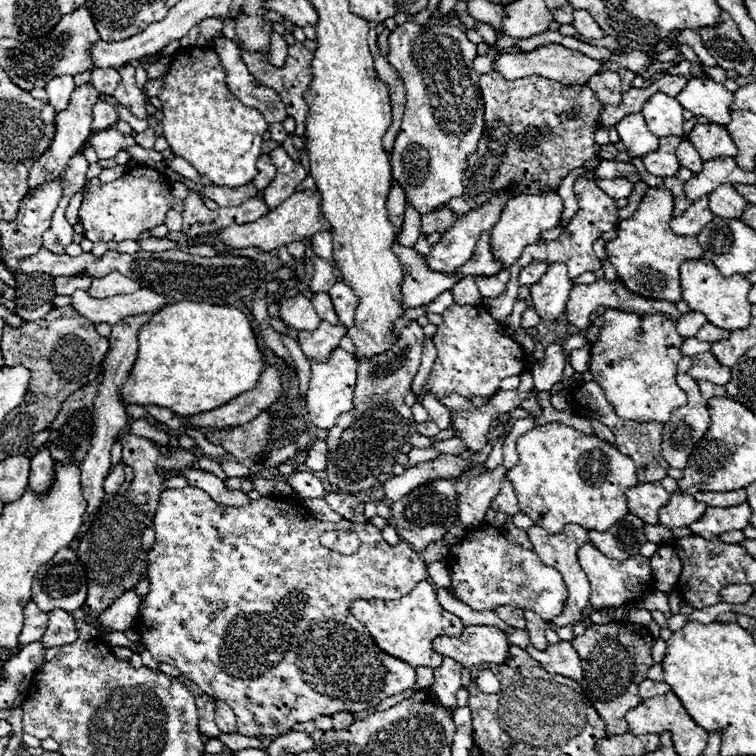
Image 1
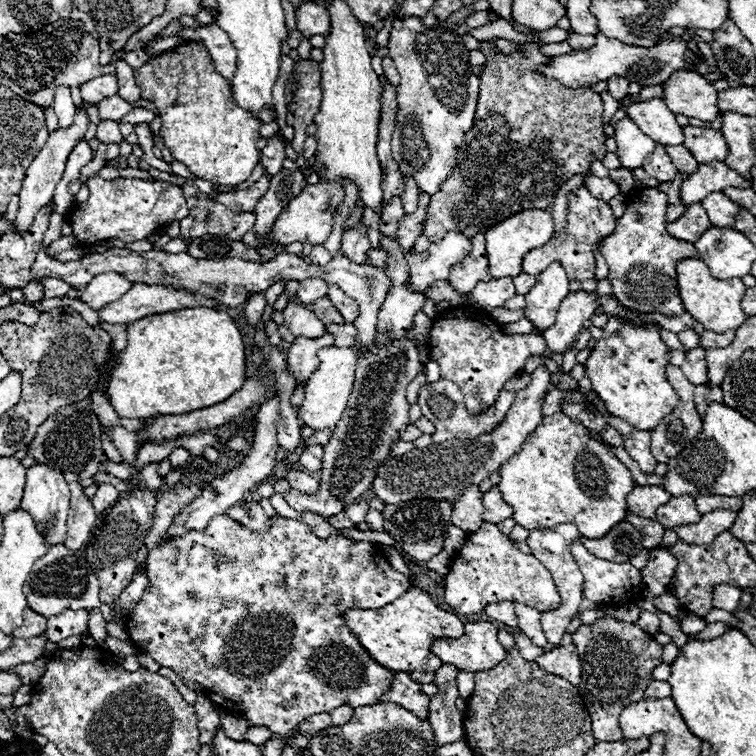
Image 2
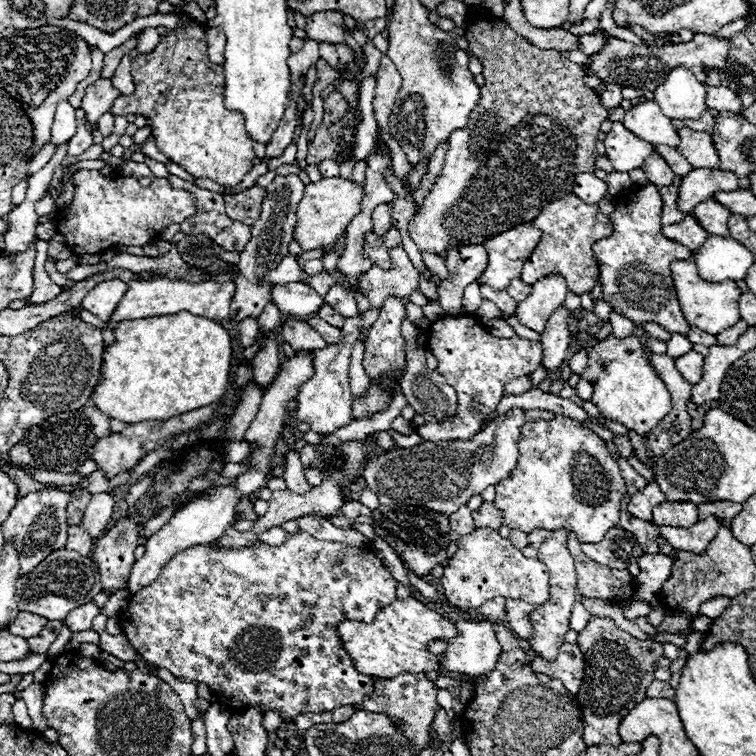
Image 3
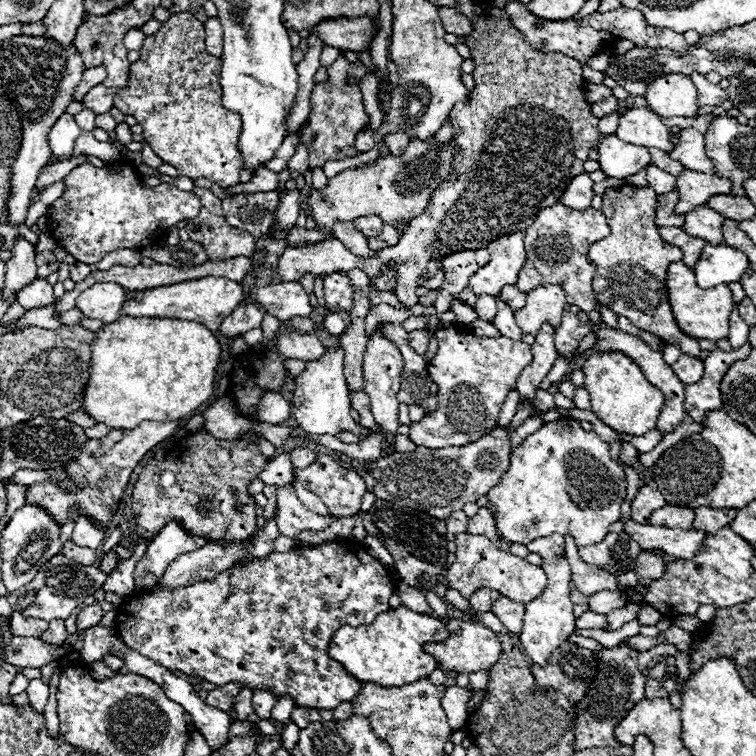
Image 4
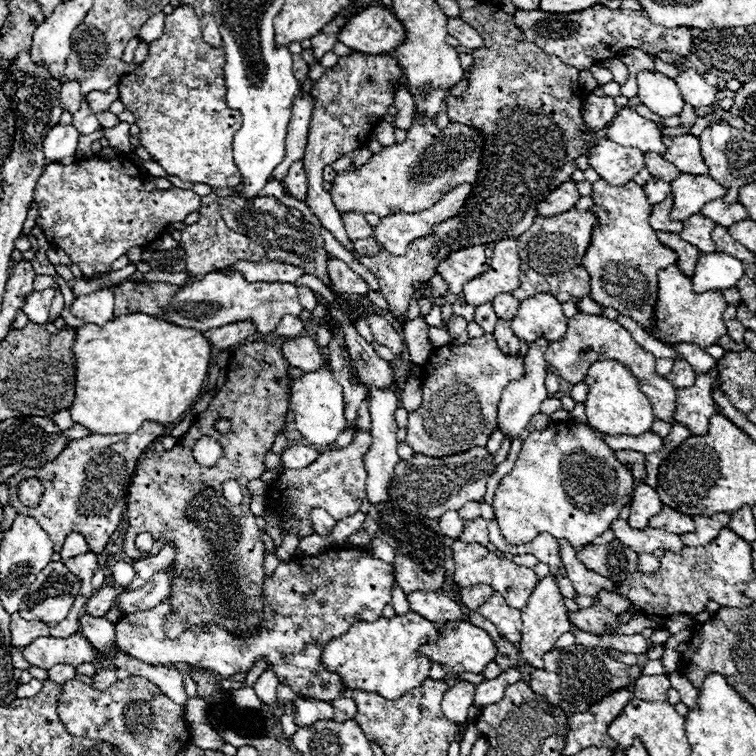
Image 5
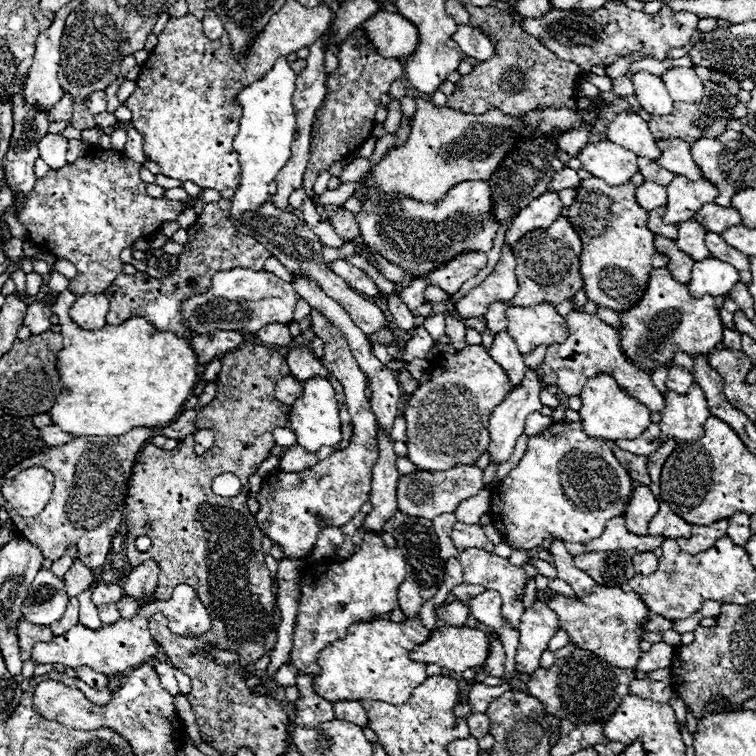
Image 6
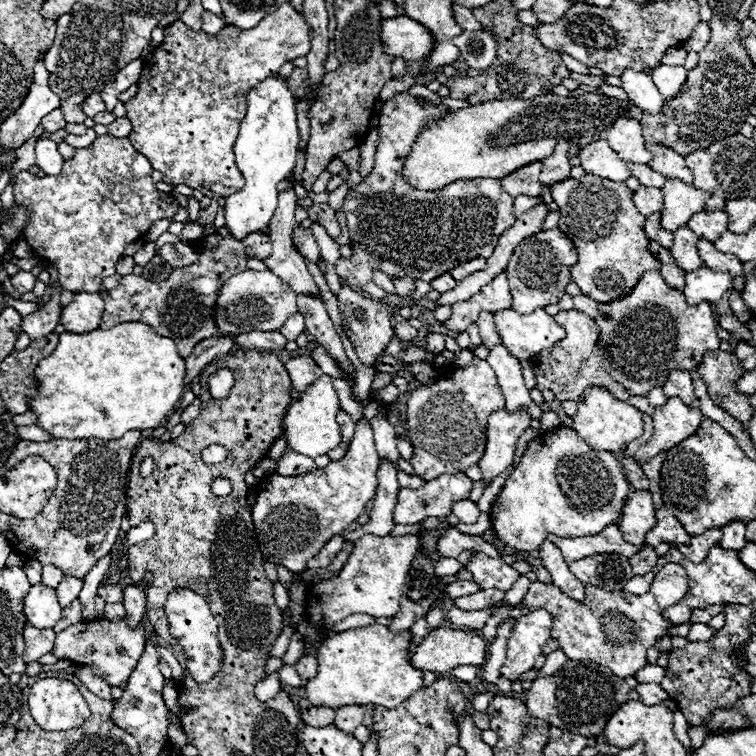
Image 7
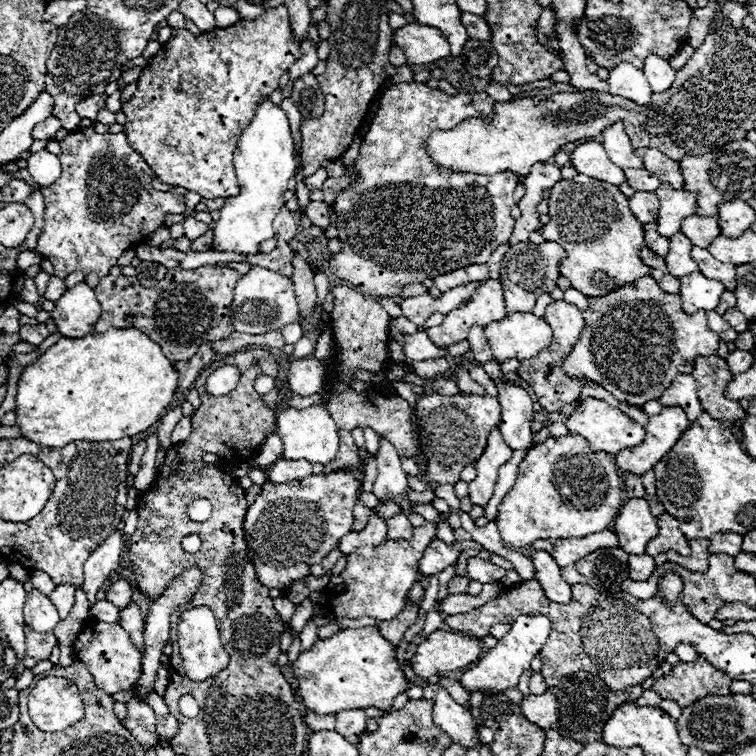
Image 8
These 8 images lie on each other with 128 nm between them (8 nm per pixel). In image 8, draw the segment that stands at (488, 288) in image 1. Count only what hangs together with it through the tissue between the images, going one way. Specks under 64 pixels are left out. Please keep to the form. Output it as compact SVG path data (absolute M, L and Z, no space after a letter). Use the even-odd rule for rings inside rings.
M498 360L486 362L484 370L492 380L496 380L498 386L498 402L502 406L498 426L502 430L502 438L514 450L528 448L534 440L534 434L530 432L530 424L534 420L534 408L532 408L534 402L530 394L522 386L516 386L506 378Z

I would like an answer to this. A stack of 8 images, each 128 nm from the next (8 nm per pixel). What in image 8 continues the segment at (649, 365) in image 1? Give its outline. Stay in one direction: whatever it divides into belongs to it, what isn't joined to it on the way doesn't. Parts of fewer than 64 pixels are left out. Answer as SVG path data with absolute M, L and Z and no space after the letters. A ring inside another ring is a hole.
M584 398L576 406L576 412L568 416L566 428L568 428L568 434L584 436L594 452L606 452L606 454L618 454L624 448L638 446L638 444L642 444L644 434L646 434L644 426L634 422L628 414L624 414L616 406L610 406L608 402L598 400L598 398Z

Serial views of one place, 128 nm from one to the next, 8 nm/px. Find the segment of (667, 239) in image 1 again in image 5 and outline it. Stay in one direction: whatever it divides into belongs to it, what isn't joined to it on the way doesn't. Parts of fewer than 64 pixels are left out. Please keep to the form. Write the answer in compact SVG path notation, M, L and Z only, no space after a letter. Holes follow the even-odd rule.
M598 180L598 182L594 182L592 198L594 198L594 206L590 210L598 216L600 226L594 230L590 248L586 250L586 256L582 258L582 266L590 272L590 298L594 302L598 302L600 306L614 308L622 316L632 318L646 332L656 332L654 310L656 310L656 302L658 302L658 270L662 270L670 264L676 264L678 256L674 250L660 244L660 240L656 238L656 232L650 228L648 218L652 212L652 204L648 202L644 188L640 184L630 182L620 188L614 188L606 180ZM672 344L672 348L684 358L692 368L698 368L698 374L710 372L716 366L716 360L704 352L698 344Z

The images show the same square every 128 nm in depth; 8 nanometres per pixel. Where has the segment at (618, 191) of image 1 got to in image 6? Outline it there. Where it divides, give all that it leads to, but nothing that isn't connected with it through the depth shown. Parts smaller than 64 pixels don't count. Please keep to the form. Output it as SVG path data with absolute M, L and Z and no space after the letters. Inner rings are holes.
M558 192L542 194L530 206L522 208L522 212L518 212L514 222L506 230L506 242L510 246L514 246L514 242L520 240L520 236L524 236L528 230L550 226L560 216L562 208L564 208L564 204L562 204Z

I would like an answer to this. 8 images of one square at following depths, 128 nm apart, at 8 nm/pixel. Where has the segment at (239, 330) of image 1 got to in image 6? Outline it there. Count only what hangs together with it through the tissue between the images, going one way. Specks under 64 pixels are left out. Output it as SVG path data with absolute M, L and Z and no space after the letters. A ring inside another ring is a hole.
M64 290L58 298L58 302L52 306L52 310L56 312L56 316L60 318L60 334L64 338L64 350L58 354L58 370L60 370L60 376L62 376L62 400L58 400L58 404L54 404L54 410L50 410L48 414L52 416L54 424L60 426L64 432L70 432L74 436L122 436L126 432L130 432L132 428L140 428L140 426L148 426L148 428L158 428L158 426L166 426L170 424L172 420L176 420L176 416L180 414L180 408L182 404L186 402L186 398L190 396L194 384L196 384L196 378L198 378L198 356L194 352L194 348L190 346L188 340L180 338L178 334L172 334L172 332L160 332L156 330L146 318L142 316L134 316L118 326L104 326L100 330L84 330L80 328L78 324L72 322L72 318L68 316L68 310L70 306L75 302L76 296L70 292L70 290Z

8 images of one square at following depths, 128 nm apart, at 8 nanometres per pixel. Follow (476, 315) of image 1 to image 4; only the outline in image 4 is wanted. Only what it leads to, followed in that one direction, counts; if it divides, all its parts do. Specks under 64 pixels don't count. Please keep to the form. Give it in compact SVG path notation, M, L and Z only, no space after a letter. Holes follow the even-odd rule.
M460 326L440 328L436 332L438 352L428 364L428 372L438 384L438 410L424 420L410 424L410 440L416 446L446 448L464 446L490 432L500 416L500 408L510 388L514 388L522 370L532 362L532 348L510 338L482 338Z

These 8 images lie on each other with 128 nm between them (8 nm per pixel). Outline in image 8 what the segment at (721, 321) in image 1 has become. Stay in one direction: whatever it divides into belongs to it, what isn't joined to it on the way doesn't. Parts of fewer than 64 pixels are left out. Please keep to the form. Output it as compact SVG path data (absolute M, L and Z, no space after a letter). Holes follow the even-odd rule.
M650 274L606 294L604 298L588 298L588 304L588 310L582 314L586 320L586 332L582 332L578 344L566 358L564 372L568 376L586 376L590 382L606 388L622 402L642 406L646 400L660 398L662 392L670 388L678 372L692 372L698 356L710 356L718 350L718 334L710 330L706 312L700 310L692 316L686 314L682 310L680 296L658 288L658 282Z

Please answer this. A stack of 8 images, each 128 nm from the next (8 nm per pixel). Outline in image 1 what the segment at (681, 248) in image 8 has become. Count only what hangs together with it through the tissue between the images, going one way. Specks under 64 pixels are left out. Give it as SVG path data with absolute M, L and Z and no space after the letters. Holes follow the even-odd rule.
M722 184L722 188L716 188L708 196L708 200L710 200L710 208L712 208L714 216L740 218L742 212L746 210L746 206L748 206L746 198L740 196L732 184Z

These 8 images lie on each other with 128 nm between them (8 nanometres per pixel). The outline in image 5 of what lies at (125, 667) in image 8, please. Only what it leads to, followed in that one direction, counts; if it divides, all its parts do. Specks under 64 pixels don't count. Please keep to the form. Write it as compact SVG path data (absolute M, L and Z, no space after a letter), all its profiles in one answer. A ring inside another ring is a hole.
M362 548L326 550L318 556L296 556L290 562L280 562L276 572L264 578L264 614L252 636L236 636L220 624L206 624L190 626L180 638L170 640L164 634L164 620L172 612L172 602L166 598L150 610L124 614L118 620L118 648L148 664L168 666L180 662L224 678L250 672L254 662L264 658L268 670L274 670L278 680L290 686L296 694L334 702L346 688L336 672L324 668L320 660L322 650L332 638L346 632L350 624L378 620L392 598L392 582L394 566L372 558ZM346 618L350 618L350 624ZM82 632L70 638L38 638L26 648L20 648L24 660L30 666L50 670L54 664L84 664L94 662L100 654L88 644Z

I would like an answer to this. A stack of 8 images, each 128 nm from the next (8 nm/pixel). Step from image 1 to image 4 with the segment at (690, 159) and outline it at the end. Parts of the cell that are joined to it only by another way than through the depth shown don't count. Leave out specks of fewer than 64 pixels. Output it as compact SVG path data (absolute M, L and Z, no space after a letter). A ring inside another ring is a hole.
M650 148L650 156L652 156L652 162L658 164L658 168L662 168L664 172L670 172L672 176L680 176L684 170L684 166L678 160L672 160L668 152L662 152L658 148Z

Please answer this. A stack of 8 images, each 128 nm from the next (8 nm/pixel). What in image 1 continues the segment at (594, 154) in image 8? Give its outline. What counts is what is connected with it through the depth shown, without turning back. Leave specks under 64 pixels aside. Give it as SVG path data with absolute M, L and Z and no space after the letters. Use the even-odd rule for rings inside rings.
M640 112L624 116L616 130L630 156L644 156L646 152L654 152L658 148L658 136L646 128L644 116Z

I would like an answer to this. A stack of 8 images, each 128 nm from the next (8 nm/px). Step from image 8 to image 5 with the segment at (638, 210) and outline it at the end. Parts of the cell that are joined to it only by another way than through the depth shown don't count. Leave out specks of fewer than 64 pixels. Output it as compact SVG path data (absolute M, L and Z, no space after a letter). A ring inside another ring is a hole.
M652 176L652 178L644 184L644 192L646 192L646 198L648 198L652 204L658 204L658 202L662 202L662 200L666 200L666 198L670 196L670 184Z

